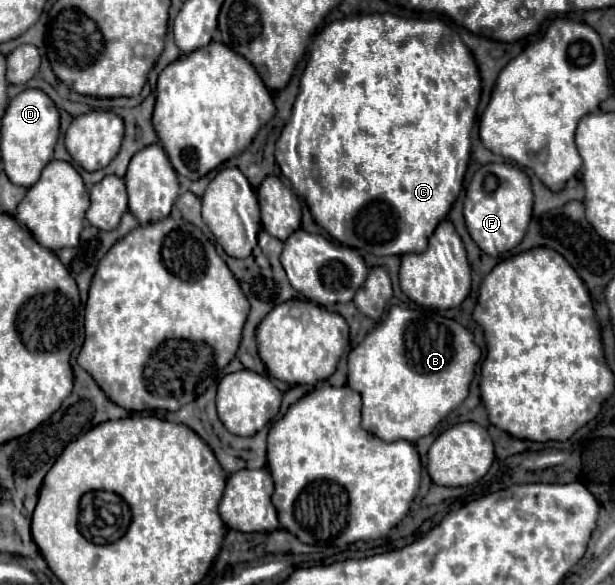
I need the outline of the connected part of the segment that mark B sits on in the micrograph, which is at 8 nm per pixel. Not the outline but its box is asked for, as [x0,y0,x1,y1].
[348,306,482,442]

